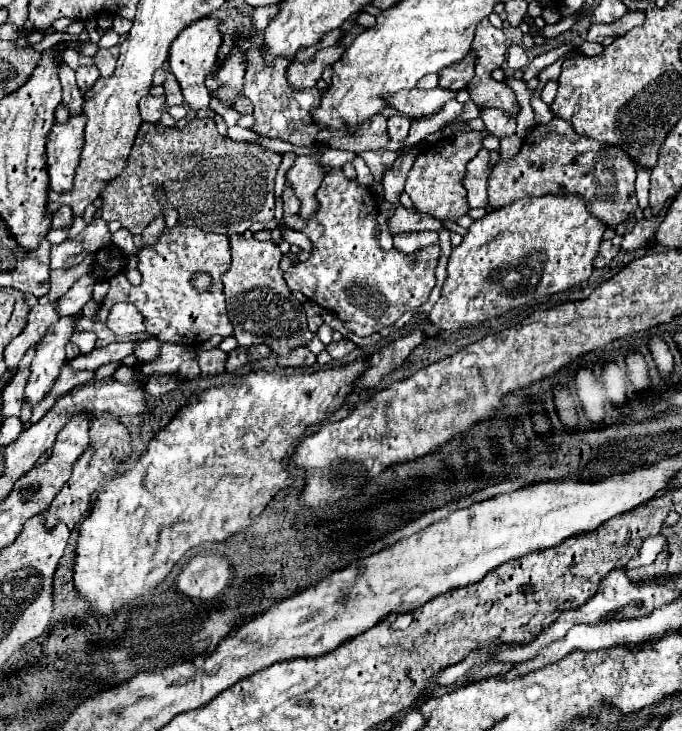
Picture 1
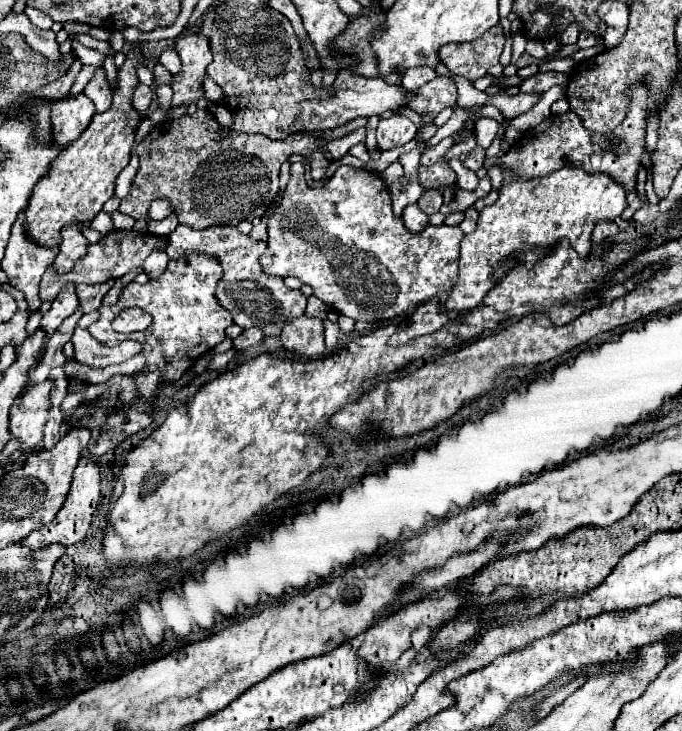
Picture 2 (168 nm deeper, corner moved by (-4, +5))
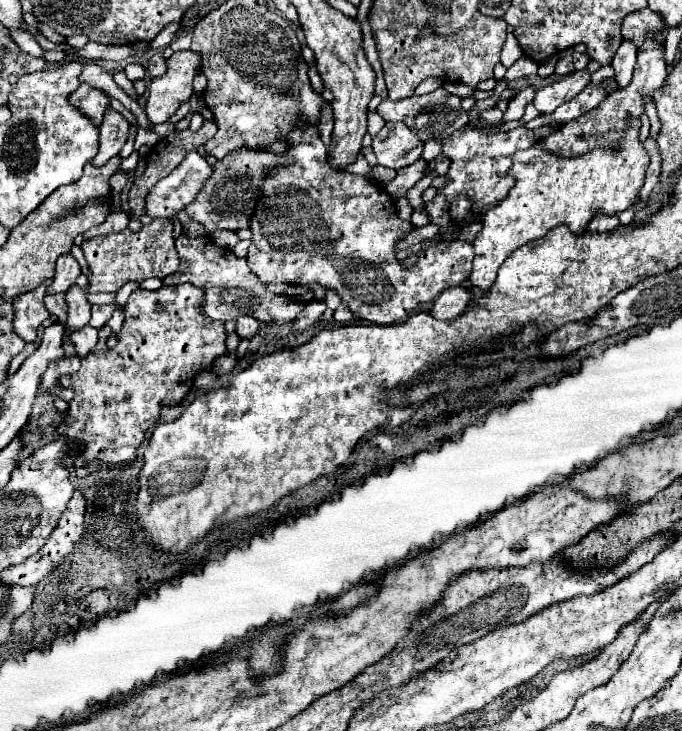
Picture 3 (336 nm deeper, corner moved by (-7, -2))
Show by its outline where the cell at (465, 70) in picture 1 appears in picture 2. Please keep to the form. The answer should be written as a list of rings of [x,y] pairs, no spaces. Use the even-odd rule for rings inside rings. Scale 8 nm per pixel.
[[[437,75],[433,81],[423,85],[415,91],[417,97],[409,101],[409,107],[417,113],[433,113],[437,115],[441,109],[455,105],[457,101],[457,87],[453,77]]]

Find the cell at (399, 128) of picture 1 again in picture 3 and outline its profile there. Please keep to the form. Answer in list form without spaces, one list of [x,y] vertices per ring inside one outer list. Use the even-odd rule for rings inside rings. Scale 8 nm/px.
[[[386,122],[372,142],[378,164],[394,170],[414,164],[420,158],[422,148],[424,144],[404,122]]]

